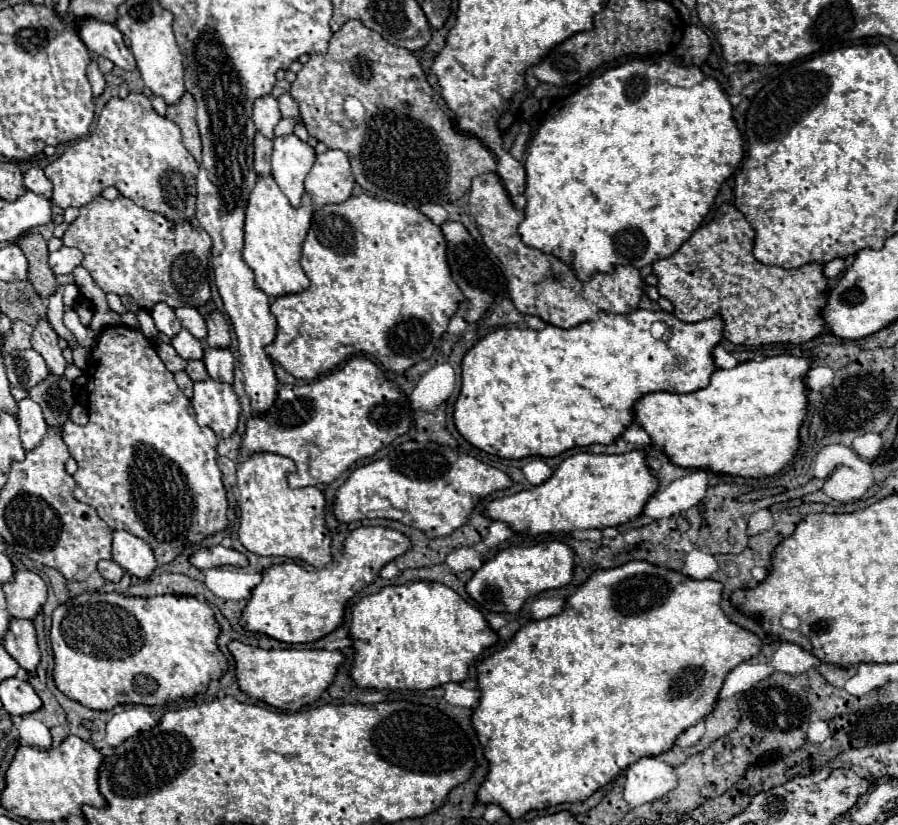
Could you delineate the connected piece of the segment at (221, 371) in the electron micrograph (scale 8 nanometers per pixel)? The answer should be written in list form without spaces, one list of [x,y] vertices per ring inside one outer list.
[[[204,346],[204,364],[210,378],[216,378],[220,382],[234,382],[234,356],[230,348],[212,348]]]

